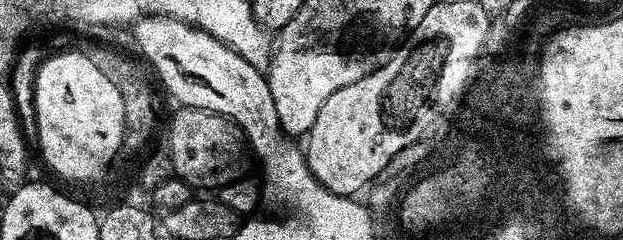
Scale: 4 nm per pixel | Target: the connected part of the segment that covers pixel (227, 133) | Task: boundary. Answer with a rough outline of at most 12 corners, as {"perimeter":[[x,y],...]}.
{"perimeter":[[209,109],[170,121],[173,176],[195,190],[239,180],[248,149]]}

